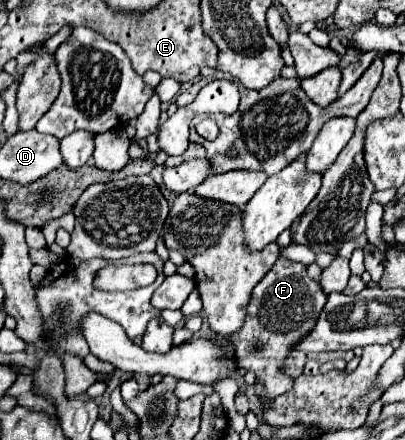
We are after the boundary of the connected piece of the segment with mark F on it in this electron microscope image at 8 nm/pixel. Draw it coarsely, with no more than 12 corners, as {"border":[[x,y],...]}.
{"border":[[279,257],[257,283],[231,337],[239,367],[275,399],[279,371],[317,323],[325,291]]}

